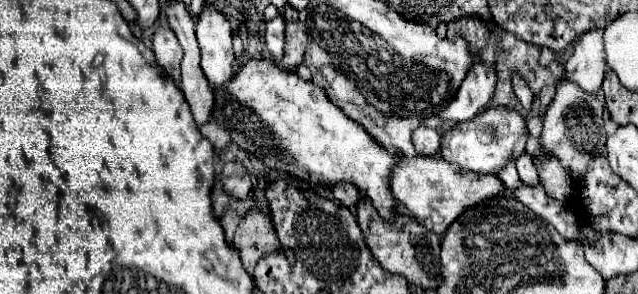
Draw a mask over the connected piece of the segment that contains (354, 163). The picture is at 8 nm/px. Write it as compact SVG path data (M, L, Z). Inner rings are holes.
M249 60L239 66L239 70L227 84L219 88L215 86L213 96L215 96L213 106L215 122L231 134L233 142L241 150L253 154L269 168L293 174L315 186L321 184L331 188L337 182L351 182L359 188L361 194L371 198L373 206L385 220L393 218L395 198L389 188L389 172L397 160L397 154L389 154L385 148L373 142L371 136L357 122L349 120L341 108L329 102L321 86L315 86L313 82L299 78L295 72L281 70L279 66L273 64L273 60Z

